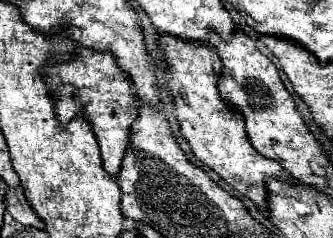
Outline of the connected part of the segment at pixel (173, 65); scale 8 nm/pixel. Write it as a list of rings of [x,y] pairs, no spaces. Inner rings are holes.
[[[158,31],[158,47],[162,49],[164,61],[168,63],[166,87],[172,93],[174,115],[180,123],[182,137],[192,147],[192,153],[196,155],[196,159],[200,159],[202,165],[218,173],[230,187],[240,191],[254,205],[264,207],[266,205],[264,177],[272,175],[286,181],[292,181],[292,177],[286,175],[286,171],[280,169],[280,165],[258,155],[258,151],[248,143],[248,137],[244,131],[244,119],[240,117],[240,113],[232,111],[220,99],[216,83],[222,71],[222,63],[214,47],[208,43],[208,39],[190,41],[190,39],[180,39],[176,35],[168,35],[162,31]],[[182,45],[186,45],[186,49]]]

